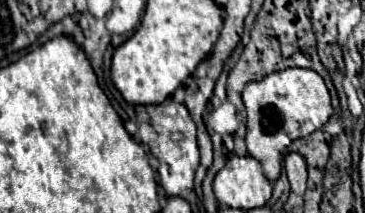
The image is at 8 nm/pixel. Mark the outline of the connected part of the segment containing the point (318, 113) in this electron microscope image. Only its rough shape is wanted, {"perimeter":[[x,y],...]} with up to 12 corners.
{"perimeter":[[286,68],[248,82],[246,146],[270,182],[332,116],[324,80]]}

